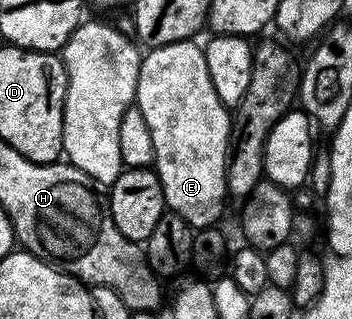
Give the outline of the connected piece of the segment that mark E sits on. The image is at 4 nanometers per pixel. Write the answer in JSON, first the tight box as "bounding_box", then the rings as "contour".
{"bounding_box":[134,41,233,229],"contour":[[[188,41],[150,48],[139,60],[134,102],[141,117],[145,117],[145,125],[149,125],[149,137],[153,137],[153,170],[161,181],[167,207],[181,216],[193,229],[218,224],[223,202],[228,202],[225,161],[233,118],[229,108],[217,97],[217,89],[213,89],[213,81],[205,65],[203,47],[197,44],[198,42]]]}

